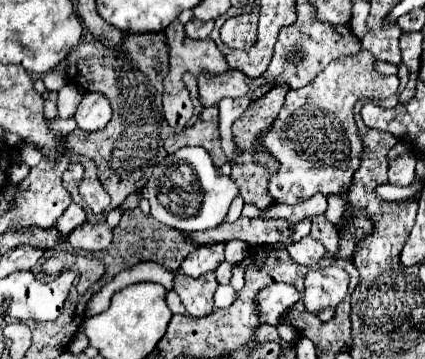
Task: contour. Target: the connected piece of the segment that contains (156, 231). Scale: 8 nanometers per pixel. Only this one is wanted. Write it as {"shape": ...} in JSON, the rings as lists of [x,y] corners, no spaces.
{"shape":[[[133,209],[133,211],[125,211],[119,225],[113,229],[113,241],[109,245],[109,251],[103,251],[103,263],[105,263],[105,275],[101,277],[101,281],[95,285],[95,291],[99,291],[105,283],[109,283],[119,271],[127,269],[127,267],[133,267],[137,265],[139,261],[157,261],[159,265],[167,267],[169,271],[177,271],[181,261],[187,257],[187,253],[191,253],[193,249],[197,249],[195,243],[187,241],[183,237],[183,231],[177,231],[177,229],[169,229],[169,227],[163,227],[155,221],[151,221],[145,215],[139,211],[139,209]]]}

